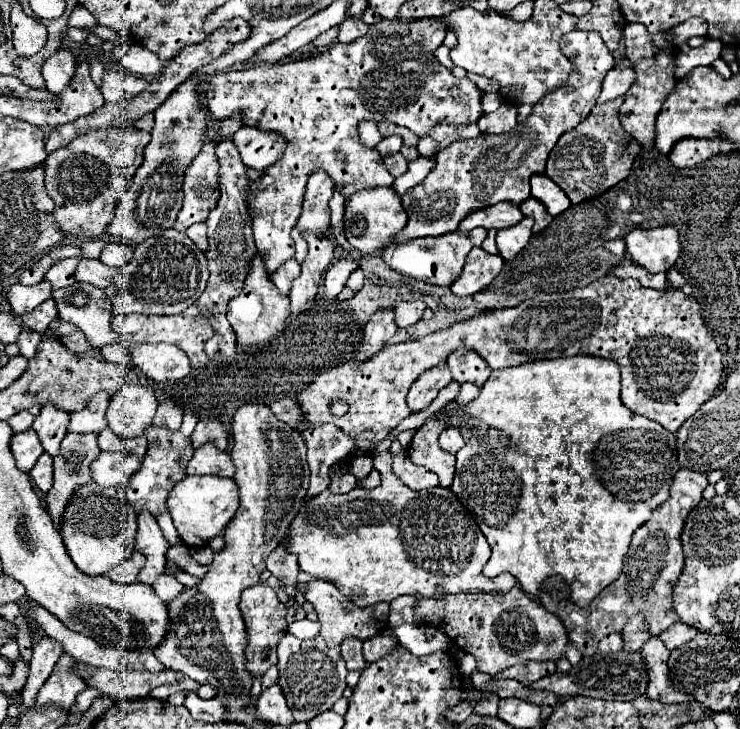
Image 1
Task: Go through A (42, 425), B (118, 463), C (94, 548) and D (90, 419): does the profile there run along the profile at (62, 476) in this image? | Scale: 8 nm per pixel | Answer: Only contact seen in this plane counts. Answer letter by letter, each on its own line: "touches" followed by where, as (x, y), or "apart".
A: touches (59, 445)
B: touches (90, 466)
C: touches (69, 500)
D: touches (82, 432)

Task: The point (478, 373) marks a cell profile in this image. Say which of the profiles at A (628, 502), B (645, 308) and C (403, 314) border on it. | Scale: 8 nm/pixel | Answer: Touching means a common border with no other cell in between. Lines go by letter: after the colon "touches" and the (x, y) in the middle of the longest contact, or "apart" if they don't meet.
A: touches (487, 378)
B: touches (474, 352)
C: apart

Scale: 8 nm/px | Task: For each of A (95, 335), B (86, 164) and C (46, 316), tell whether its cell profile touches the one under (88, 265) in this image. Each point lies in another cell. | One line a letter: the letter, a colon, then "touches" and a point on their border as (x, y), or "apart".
A: touches (91, 284)
B: apart
C: apart

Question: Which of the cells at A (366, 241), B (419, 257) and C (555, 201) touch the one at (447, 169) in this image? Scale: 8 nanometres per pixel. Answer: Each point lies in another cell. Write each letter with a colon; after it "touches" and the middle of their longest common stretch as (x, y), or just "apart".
A: touches (407, 217)
B: touches (425, 236)
C: touches (530, 179)

